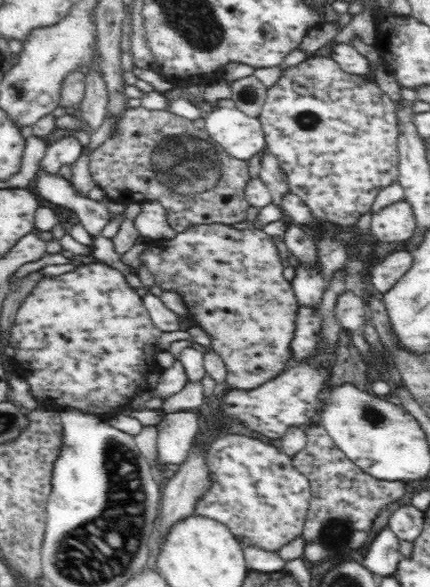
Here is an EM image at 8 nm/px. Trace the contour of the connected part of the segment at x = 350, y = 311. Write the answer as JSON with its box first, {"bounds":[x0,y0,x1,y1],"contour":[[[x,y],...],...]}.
{"bounds":[336,291,366,332],"contour":[[[343,291],[336,299],[336,321],[343,330],[361,332],[366,319],[365,301],[355,291]]]}

